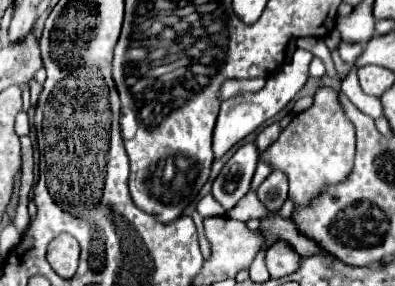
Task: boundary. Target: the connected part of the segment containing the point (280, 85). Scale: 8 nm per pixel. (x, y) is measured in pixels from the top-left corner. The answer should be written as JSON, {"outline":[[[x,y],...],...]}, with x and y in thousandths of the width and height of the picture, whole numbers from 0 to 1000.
{"outline":[[[749,171],[739,220],[714,227],[689,269],[678,269],[673,304],[653,325],[608,325],[592,332],[572,353],[562,353],[552,430],[547,430],[547,465],[542,465],[542,556],[557,556],[582,514],[592,514],[603,493],[628,479],[638,458],[648,458],[668,423],[709,395],[739,346],[744,332],[770,304],[780,283],[780,227],[790,213],[790,185],[770,171]]]}

